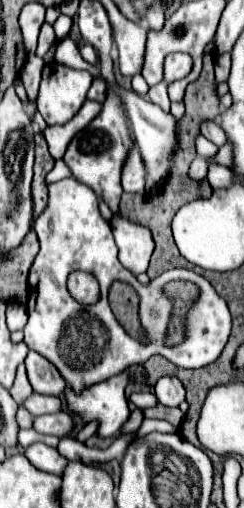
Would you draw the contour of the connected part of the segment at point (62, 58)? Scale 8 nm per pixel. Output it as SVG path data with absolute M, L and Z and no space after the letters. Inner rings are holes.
M69 36L57 42L57 46L55 46L55 56L53 56L53 58L55 58L55 62L59 62L59 64L63 64L63 66L77 68L77 70L87 70L87 72L91 72L93 78L103 78L97 66L93 66L93 64L89 64L89 62L83 60L83 56L79 54L77 44L75 44Z

